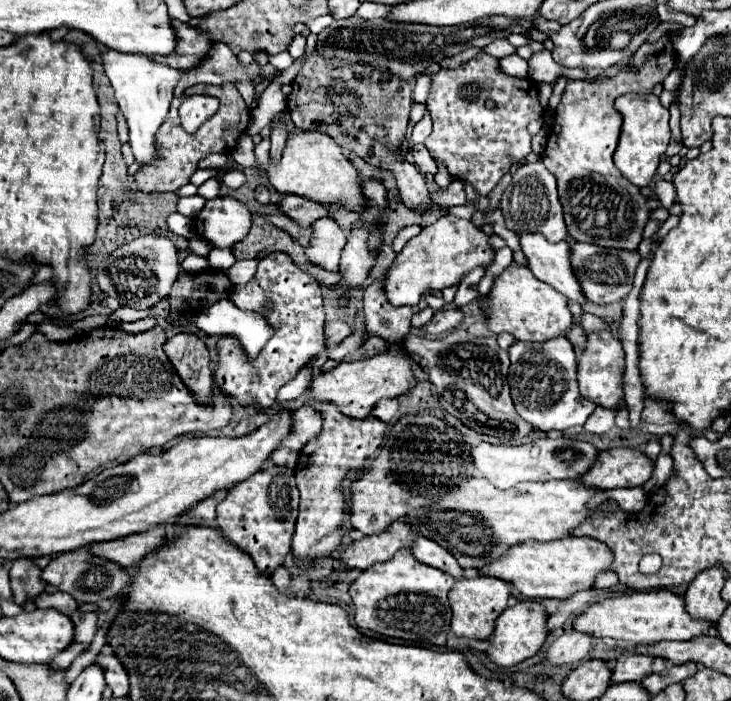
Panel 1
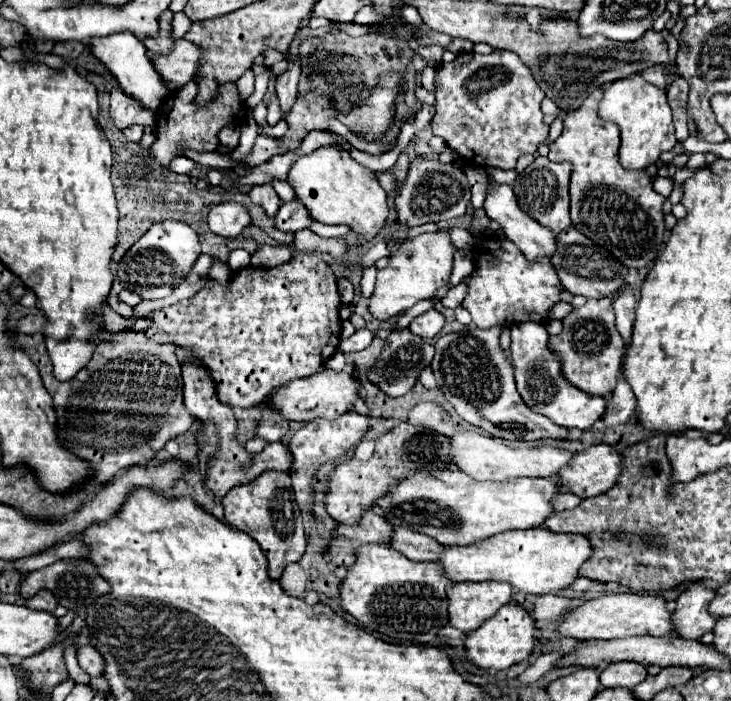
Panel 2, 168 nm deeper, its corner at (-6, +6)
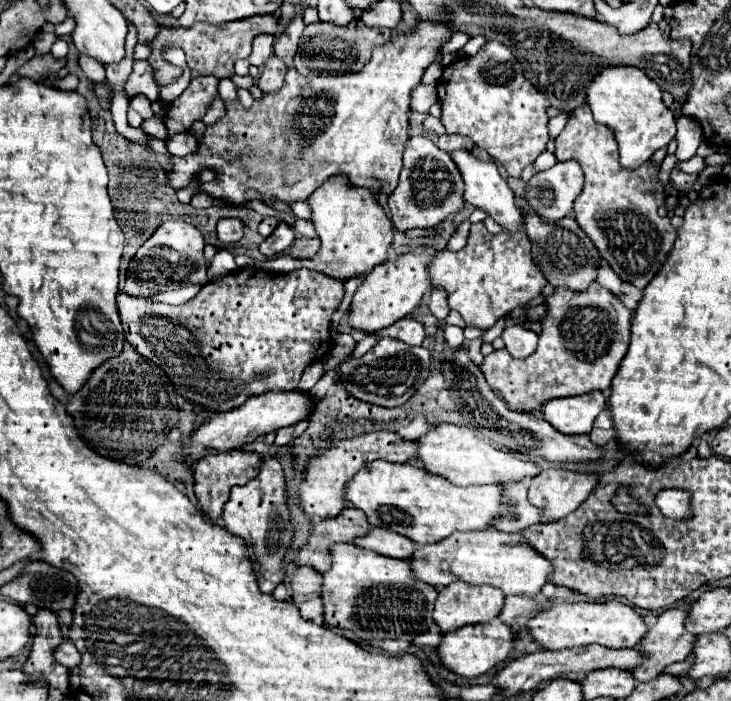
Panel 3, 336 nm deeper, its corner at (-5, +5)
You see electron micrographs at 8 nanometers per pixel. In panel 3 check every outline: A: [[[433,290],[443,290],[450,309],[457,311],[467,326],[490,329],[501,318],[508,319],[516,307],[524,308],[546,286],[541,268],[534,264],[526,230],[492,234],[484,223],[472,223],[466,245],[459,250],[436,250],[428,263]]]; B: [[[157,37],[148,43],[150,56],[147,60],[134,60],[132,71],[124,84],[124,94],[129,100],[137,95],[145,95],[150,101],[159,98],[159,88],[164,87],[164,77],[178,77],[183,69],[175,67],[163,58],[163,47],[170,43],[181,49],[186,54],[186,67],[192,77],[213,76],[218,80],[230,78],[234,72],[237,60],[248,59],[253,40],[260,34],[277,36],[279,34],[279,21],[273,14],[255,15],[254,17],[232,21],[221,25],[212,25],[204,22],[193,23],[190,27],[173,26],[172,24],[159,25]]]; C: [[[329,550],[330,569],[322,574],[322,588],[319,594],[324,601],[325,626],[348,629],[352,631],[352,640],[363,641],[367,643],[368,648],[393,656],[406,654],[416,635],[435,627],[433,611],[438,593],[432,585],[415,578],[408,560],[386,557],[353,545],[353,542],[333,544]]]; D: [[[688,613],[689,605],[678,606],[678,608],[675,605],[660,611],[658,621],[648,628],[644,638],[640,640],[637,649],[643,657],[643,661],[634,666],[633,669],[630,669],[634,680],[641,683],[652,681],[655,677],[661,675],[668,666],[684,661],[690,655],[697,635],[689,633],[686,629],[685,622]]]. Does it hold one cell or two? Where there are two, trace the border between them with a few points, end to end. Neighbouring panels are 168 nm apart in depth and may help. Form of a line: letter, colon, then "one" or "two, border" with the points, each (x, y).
A: one
B: two, border (147, 59), (152, 70), (152, 77), (158, 88)
C: one
D: one

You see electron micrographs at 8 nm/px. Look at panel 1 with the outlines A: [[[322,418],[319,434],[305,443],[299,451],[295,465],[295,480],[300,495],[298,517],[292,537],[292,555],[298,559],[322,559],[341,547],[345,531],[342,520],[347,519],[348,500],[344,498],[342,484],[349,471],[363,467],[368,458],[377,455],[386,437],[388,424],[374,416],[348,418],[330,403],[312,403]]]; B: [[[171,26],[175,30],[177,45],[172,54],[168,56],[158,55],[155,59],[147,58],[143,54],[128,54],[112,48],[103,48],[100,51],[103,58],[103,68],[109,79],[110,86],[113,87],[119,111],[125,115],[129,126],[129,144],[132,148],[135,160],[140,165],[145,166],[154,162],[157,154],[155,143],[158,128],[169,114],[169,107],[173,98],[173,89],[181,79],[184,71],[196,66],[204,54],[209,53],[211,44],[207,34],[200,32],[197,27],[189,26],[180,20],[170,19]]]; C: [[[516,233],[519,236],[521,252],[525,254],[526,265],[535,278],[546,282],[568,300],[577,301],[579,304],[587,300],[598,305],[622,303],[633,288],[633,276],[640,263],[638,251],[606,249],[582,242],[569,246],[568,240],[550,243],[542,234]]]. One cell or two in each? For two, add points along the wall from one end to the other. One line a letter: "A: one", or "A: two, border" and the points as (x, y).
A: one
B: two, border (153, 59), (168, 65), (183, 71)
C: two, border (570, 246), (569, 260), (571, 269), (578, 282), (580, 291), (587, 299)

